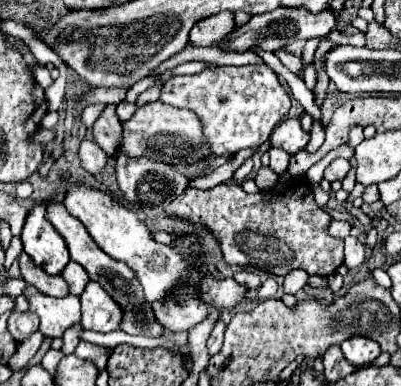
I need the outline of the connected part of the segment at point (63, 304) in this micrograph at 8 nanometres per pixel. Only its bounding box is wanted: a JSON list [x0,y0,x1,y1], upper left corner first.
[24,284,80,338]

